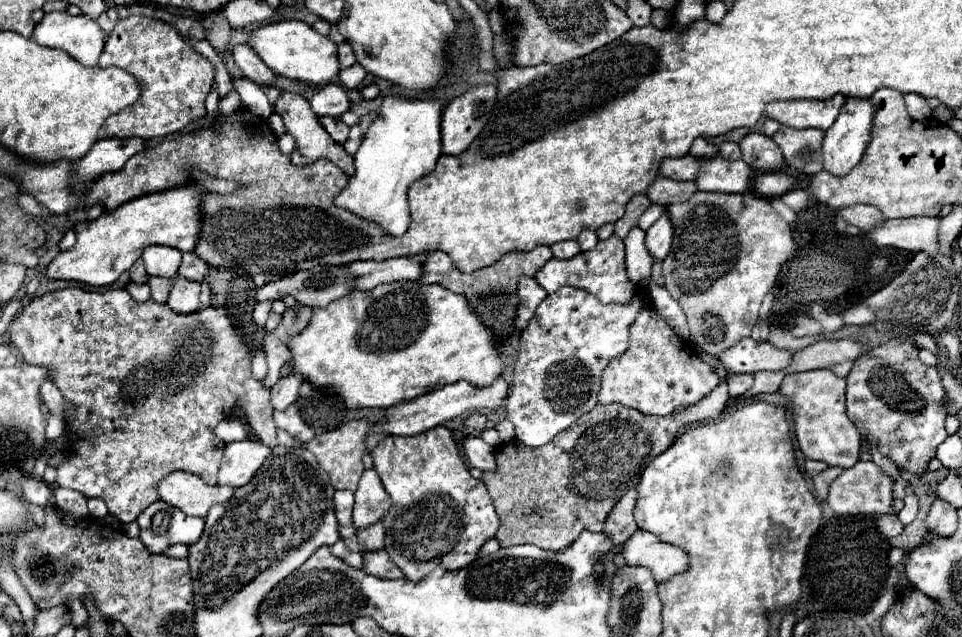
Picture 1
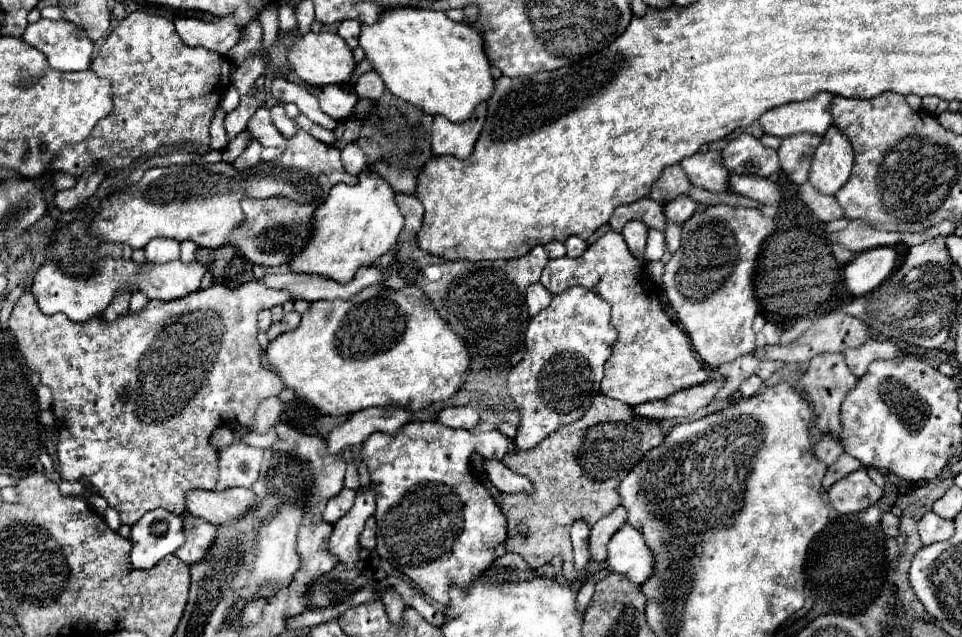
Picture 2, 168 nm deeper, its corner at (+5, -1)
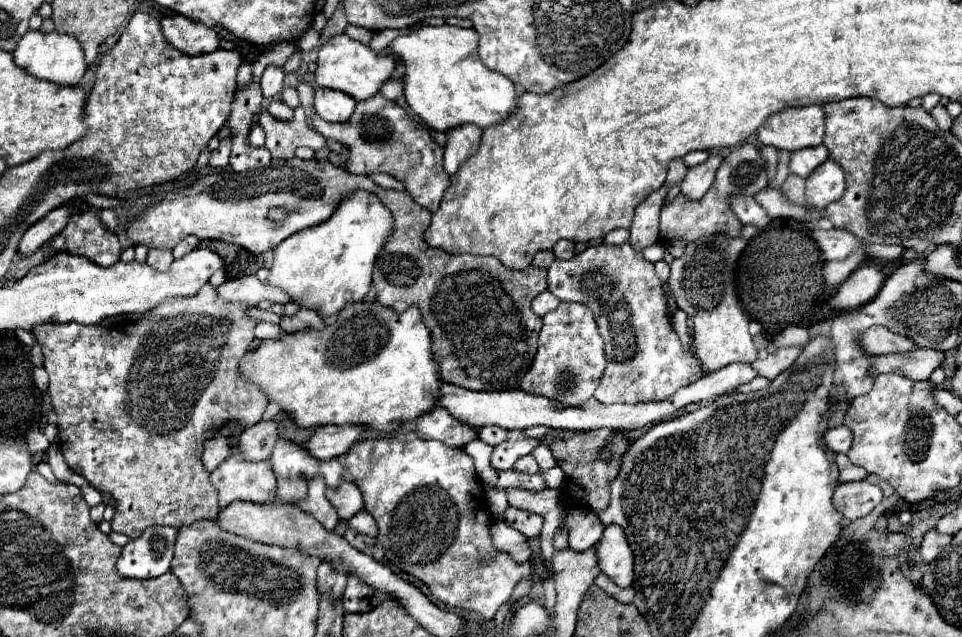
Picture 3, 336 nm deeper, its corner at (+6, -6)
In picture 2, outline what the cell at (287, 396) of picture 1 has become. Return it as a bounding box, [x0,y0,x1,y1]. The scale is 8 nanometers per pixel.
[254,397,284,433]

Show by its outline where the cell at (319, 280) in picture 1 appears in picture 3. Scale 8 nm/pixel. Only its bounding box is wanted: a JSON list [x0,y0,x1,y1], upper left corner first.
[31,284,267,540]

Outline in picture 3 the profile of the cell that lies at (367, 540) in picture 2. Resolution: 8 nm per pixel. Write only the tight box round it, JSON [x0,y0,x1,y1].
[349,510,377,536]

